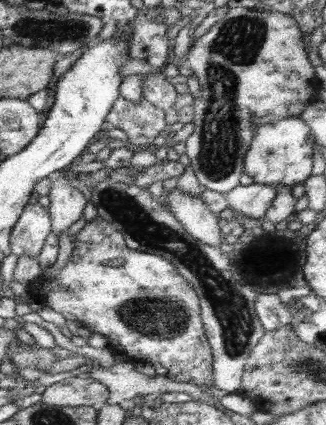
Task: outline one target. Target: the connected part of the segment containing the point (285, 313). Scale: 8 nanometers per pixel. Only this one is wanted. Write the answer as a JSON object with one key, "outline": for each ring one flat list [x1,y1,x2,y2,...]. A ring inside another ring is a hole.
{"outline":[[259,294,256,312,266,331,275,331,278,327,295,323,289,304,283,303,277,294]]}

